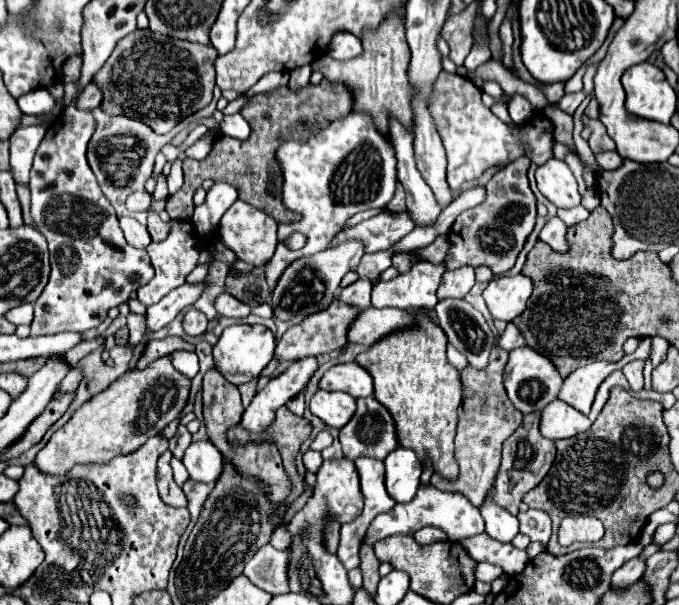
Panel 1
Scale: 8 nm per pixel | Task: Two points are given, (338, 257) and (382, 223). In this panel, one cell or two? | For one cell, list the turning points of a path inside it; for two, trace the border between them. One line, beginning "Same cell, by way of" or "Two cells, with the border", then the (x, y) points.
Two cells, with the border (328, 249), (336, 248), (339, 244), (344, 244), (348, 241), (355, 241), (360, 242), (363, 245), (364, 254)

